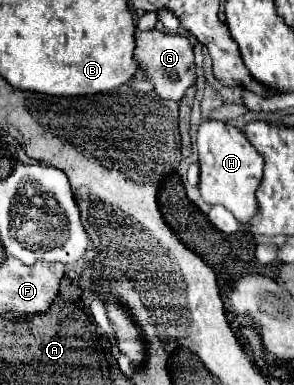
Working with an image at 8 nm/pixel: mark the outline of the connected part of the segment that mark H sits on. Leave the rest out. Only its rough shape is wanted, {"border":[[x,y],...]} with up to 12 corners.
{"border":[[243,131],[197,133],[201,195],[245,231],[257,215],[263,157]]}

